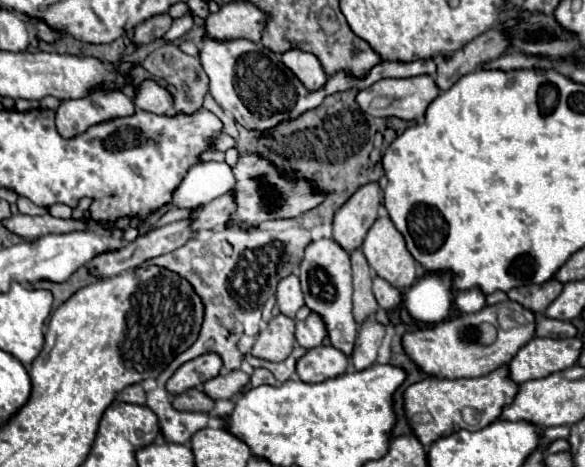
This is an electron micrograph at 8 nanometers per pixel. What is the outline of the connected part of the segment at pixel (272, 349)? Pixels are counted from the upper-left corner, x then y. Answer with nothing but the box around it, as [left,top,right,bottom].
[251,314,295,362]

